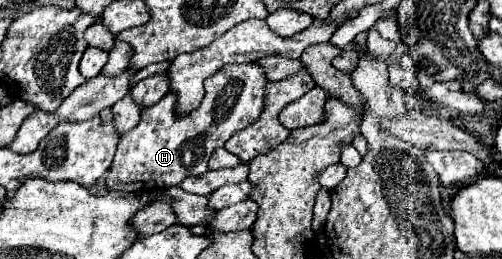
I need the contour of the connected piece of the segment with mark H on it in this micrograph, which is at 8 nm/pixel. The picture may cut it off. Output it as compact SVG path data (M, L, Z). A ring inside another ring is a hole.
M256 62L230 64L228 68L222 68L216 76L210 76L204 82L206 96L204 96L200 108L196 108L188 116L174 114L174 104L176 104L174 94L166 94L158 104L144 108L140 124L132 132L122 136L118 142L114 162L112 162L108 176L106 176L108 190L116 190L116 192L118 190L128 190L128 192L166 190L170 186L178 186L184 176L204 174L208 170L208 160L210 160L212 152L216 148L224 146L232 134L248 128L250 124L254 124L260 118L260 114L266 106L266 84L268 84L268 78L266 78L266 72L260 64L256 64Z

